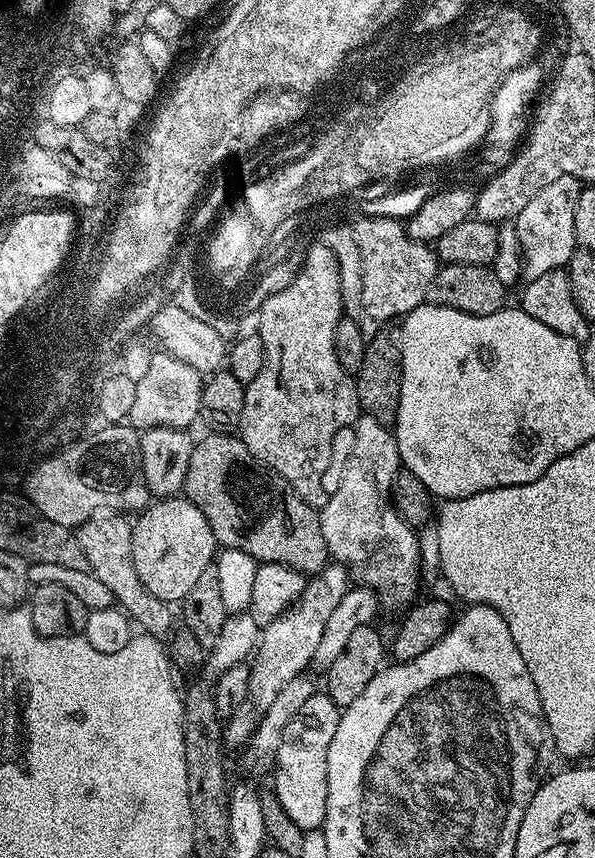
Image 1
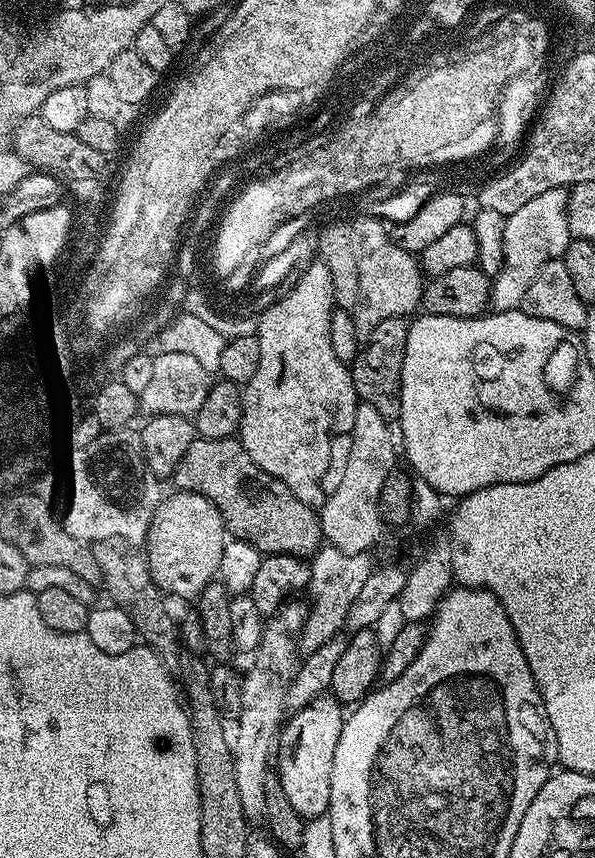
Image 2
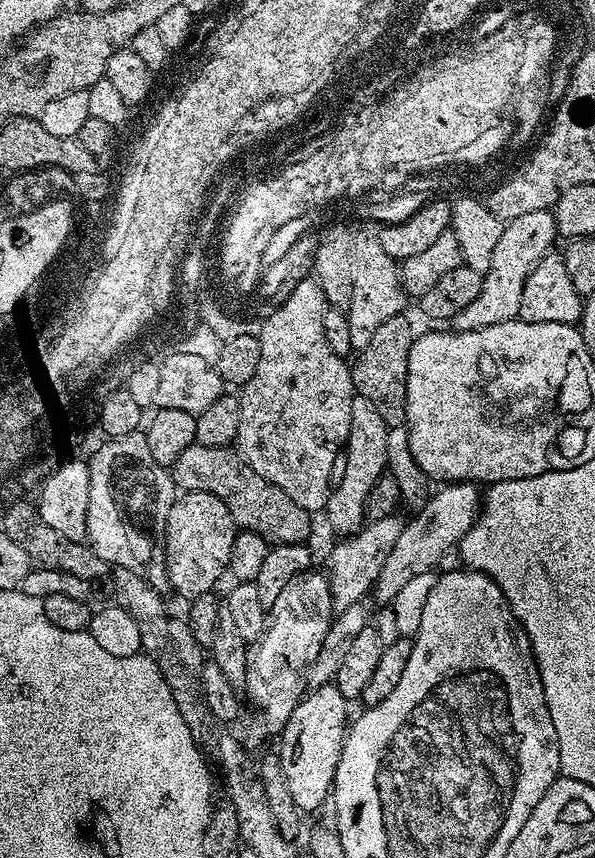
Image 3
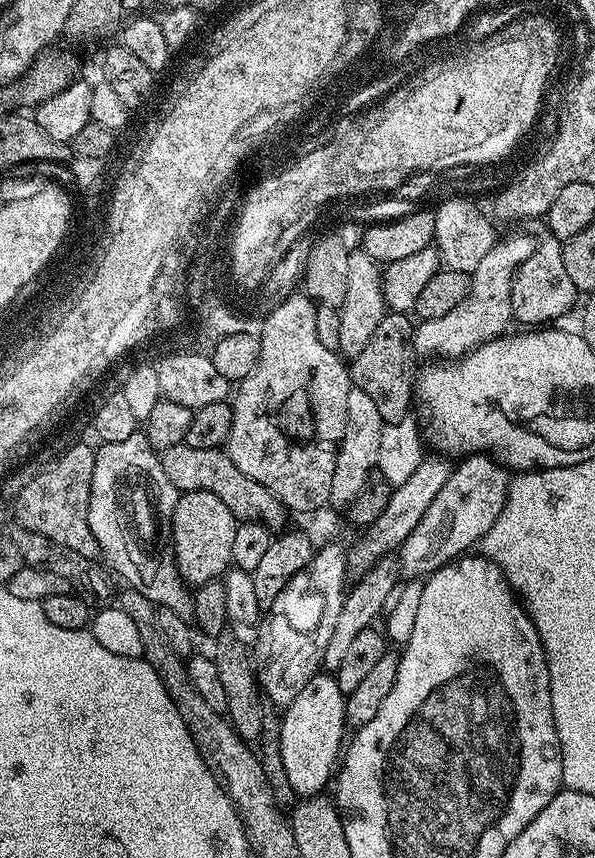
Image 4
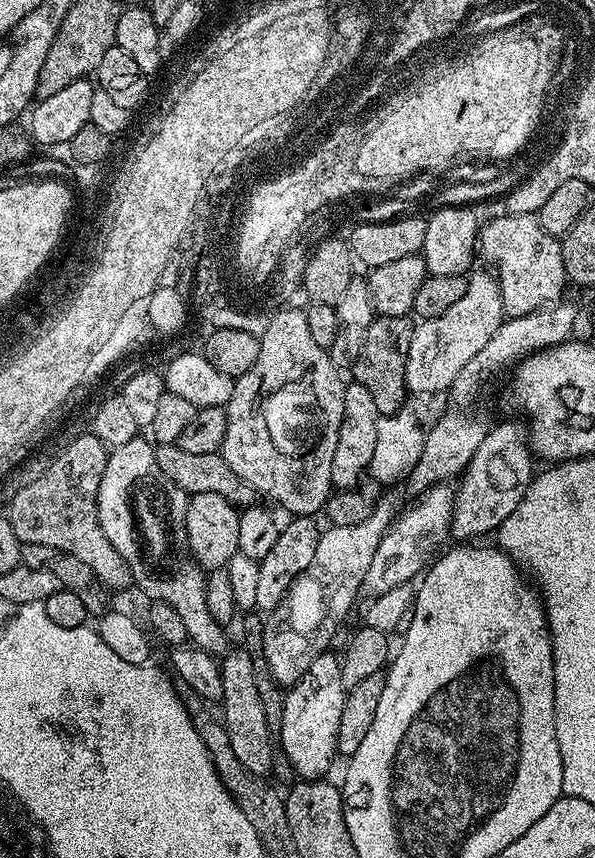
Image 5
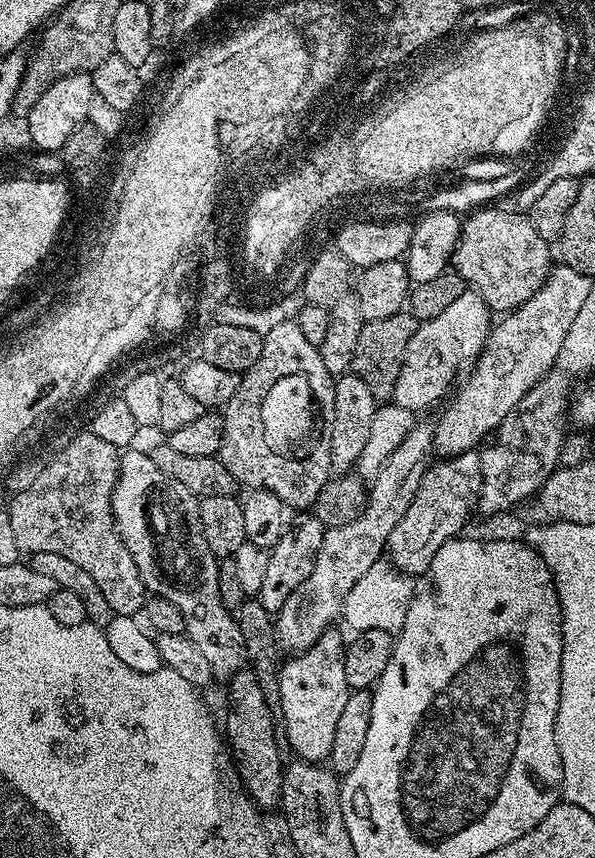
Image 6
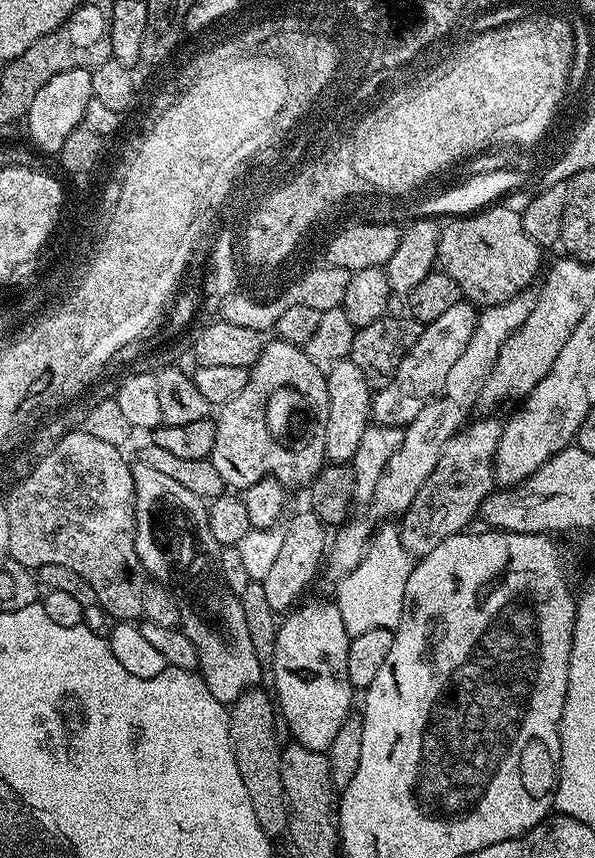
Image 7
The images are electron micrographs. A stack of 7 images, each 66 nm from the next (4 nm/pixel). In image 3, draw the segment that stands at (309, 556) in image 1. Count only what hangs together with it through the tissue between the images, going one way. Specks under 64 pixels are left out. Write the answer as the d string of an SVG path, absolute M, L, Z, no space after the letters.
M192 444L170 465L172 481L177 489L194 492L209 492L222 502L226 502L226 510L230 510L230 518L234 518L237 529L246 532L257 532L269 545L302 544L312 532L313 517L286 490L278 490L274 482L266 482L262 474L255 472L244 461L239 451L231 447L202 446Z

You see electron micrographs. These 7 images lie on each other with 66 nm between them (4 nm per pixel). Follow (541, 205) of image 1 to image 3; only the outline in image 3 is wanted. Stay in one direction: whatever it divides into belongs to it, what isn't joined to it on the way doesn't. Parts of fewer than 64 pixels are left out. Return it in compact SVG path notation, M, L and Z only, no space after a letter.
M549 209L530 210L530 214L518 214L518 218L507 221L494 248L489 270L483 273L482 291L474 302L470 302L470 306L466 306L466 310L452 317L451 327L455 331L465 332L517 319L526 278L534 271L537 262L553 251L555 240L558 240L556 217Z

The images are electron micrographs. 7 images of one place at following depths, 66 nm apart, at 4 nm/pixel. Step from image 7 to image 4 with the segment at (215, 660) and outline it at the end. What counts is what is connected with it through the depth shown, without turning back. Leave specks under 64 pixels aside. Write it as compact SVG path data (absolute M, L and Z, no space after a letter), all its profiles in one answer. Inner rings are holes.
M138 430L134 434L130 434L130 438L126 438L122 442L99 445L96 452L94 478L90 490L90 510L88 511L90 530L100 547L99 555L105 561L109 560L110 554L106 554L108 536L112 534L112 530L118 534L118 524L122 524L126 538L130 538L130 542L136 548L136 552L128 554L128 556L136 554L136 560L128 560L128 562L136 562L140 568L144 568L144 570L126 570L126 579L123 580L123 583L131 591L145 596L156 608L169 608L177 612L179 616L188 618L193 615L193 593L190 591L189 585L185 584L184 579L177 573L176 558L172 555L172 519L176 503L180 501L181 495L181 489L176 488L174 482L170 482L170 478L166 478L166 470L162 470L159 455L154 451L143 431ZM124 488L128 488L128 494L124 494ZM150 564L154 568L154 574L150 570L146 570L146 568L150 568Z

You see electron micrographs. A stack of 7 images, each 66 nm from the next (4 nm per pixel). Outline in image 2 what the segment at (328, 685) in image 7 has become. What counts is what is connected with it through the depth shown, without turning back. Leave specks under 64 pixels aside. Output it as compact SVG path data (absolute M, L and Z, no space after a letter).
M331 694L314 698L305 708L287 717L278 737L278 775L290 806L305 818L322 816L330 806L330 770L334 770L334 750L346 719L345 709Z

